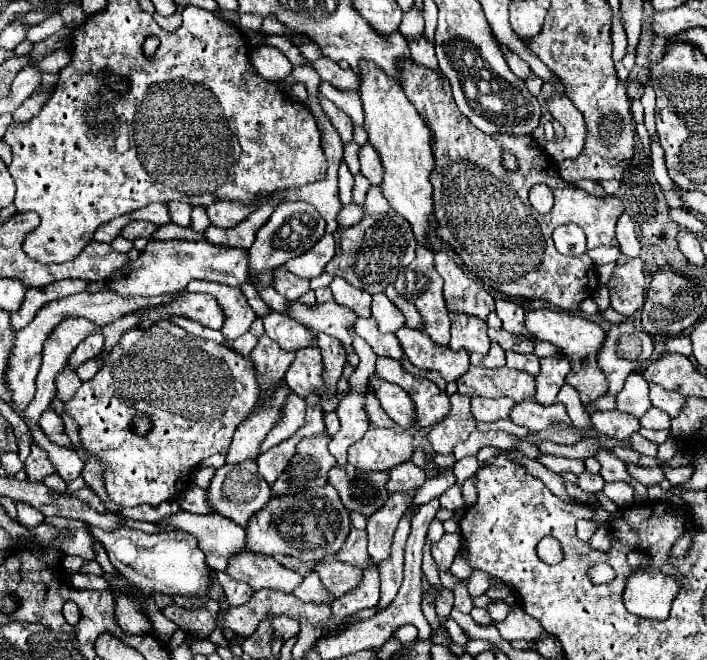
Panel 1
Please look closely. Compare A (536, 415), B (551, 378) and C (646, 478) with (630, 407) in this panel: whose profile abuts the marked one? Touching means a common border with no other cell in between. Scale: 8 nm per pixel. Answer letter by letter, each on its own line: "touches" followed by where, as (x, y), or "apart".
A: apart
B: apart
C: apart

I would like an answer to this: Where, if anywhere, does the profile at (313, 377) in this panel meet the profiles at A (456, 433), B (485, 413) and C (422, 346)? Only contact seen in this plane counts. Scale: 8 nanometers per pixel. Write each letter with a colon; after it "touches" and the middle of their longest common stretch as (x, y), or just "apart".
A: apart
B: apart
C: apart

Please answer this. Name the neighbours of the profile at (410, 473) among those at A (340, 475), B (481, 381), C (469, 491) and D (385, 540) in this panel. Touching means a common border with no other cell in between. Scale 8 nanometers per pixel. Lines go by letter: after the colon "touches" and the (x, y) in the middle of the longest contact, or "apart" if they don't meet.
A: touches (387, 482)
B: apart
C: apart
D: touches (401, 492)

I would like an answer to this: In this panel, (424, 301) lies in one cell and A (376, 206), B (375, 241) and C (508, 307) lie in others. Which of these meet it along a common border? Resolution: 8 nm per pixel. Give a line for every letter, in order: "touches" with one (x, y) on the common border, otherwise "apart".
A: apart
B: touches (408, 265)
C: apart

